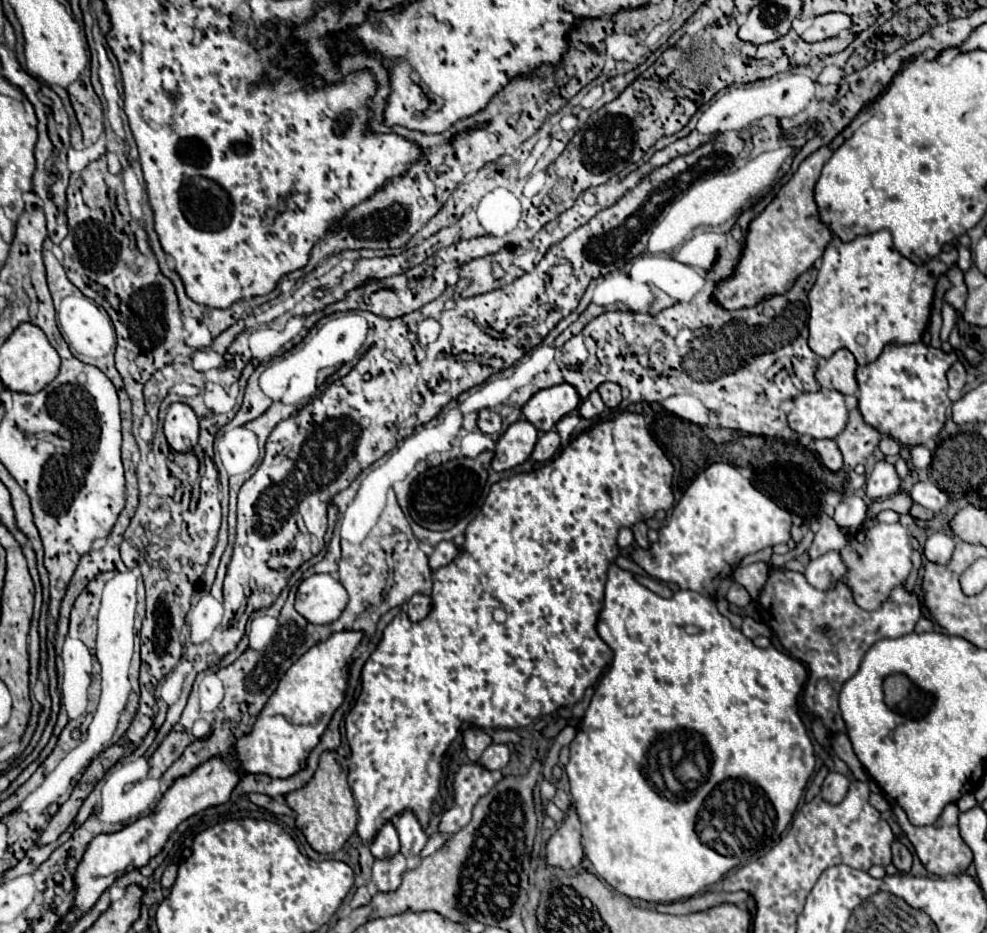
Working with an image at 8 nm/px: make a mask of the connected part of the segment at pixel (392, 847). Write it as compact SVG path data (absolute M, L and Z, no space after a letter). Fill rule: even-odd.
M387 821L377 833L375 839L371 841L371 853L375 859L385 859L391 857L399 851L399 837L397 837L397 829L391 821Z

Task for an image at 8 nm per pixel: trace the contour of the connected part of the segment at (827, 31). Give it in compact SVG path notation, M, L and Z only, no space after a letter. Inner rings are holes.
M825 13L813 19L813 25L801 33L801 37L809 43L823 41L829 37L837 37L851 29L851 17L845 13Z

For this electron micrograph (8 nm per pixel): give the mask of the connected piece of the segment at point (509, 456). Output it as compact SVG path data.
M519 419L509 425L507 431L499 437L495 455L491 461L493 471L507 471L515 465L521 465L533 451L537 443L537 429L527 423L527 419Z

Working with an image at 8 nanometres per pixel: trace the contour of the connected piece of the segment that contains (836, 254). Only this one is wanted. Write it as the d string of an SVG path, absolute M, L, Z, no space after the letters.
M887 229L859 235L853 241L841 241L833 237L823 253L823 263L819 267L819 275L815 285L809 291L809 347L821 357L831 357L837 349L849 349L859 365L873 363L889 343L907 345L919 343L927 325L929 311L933 301L933 289L939 279L951 265L957 263L957 247L941 251L937 257L925 261L923 265L915 265L907 257L903 257L891 241L891 233Z

